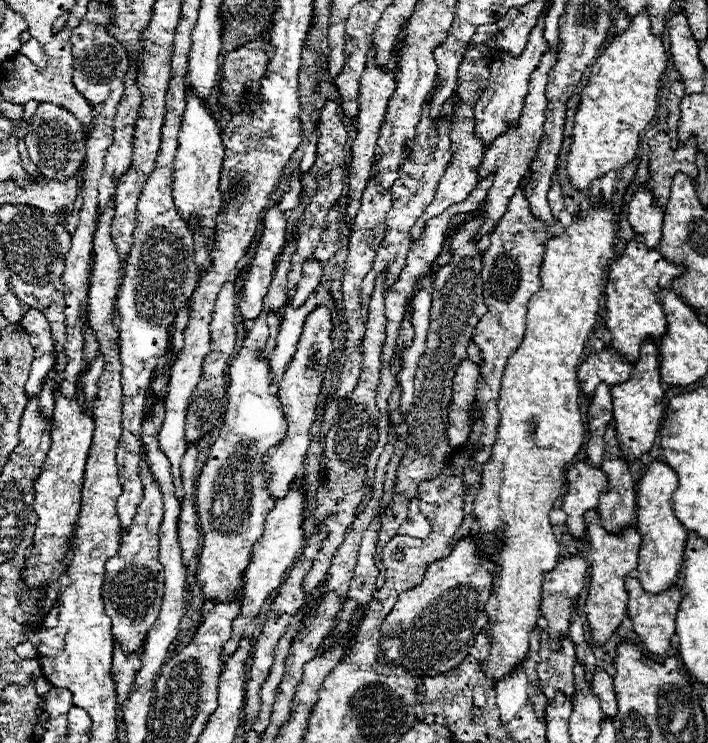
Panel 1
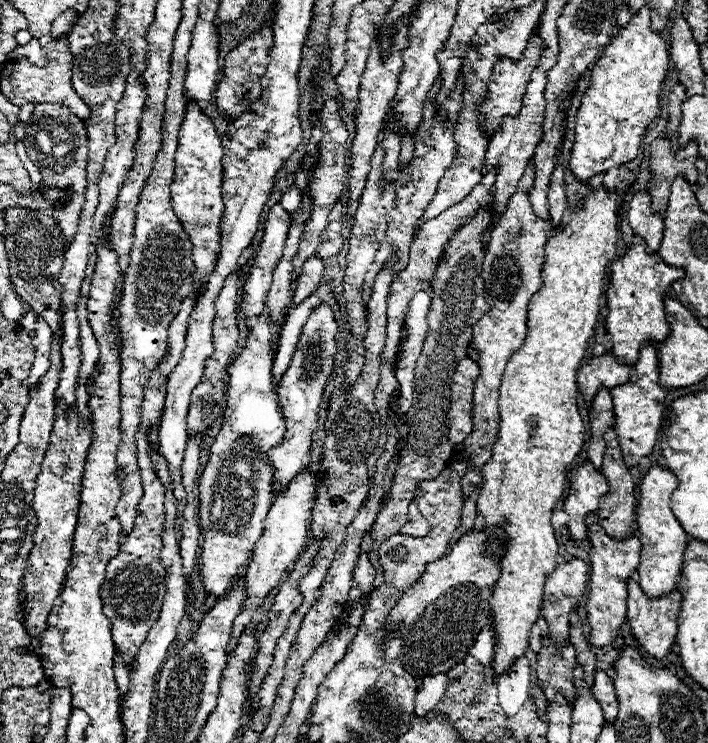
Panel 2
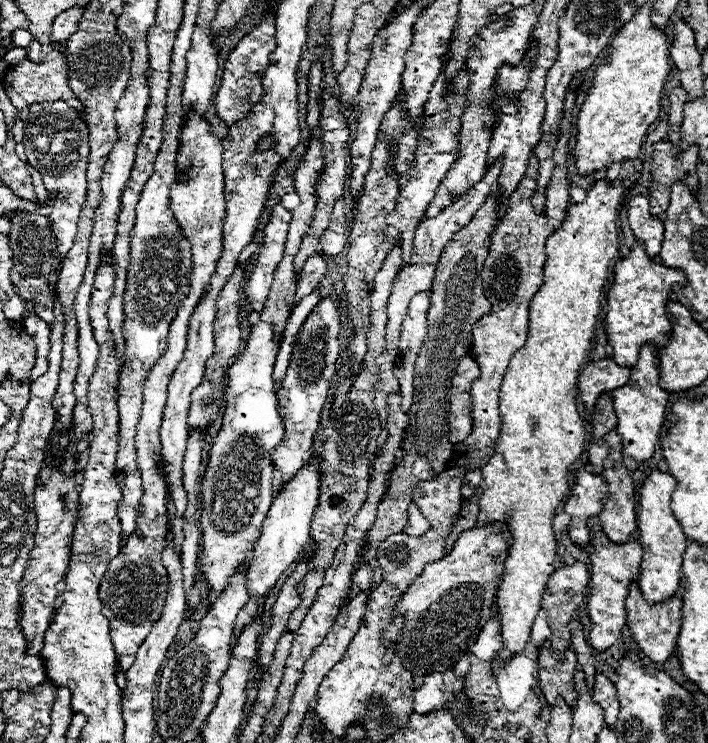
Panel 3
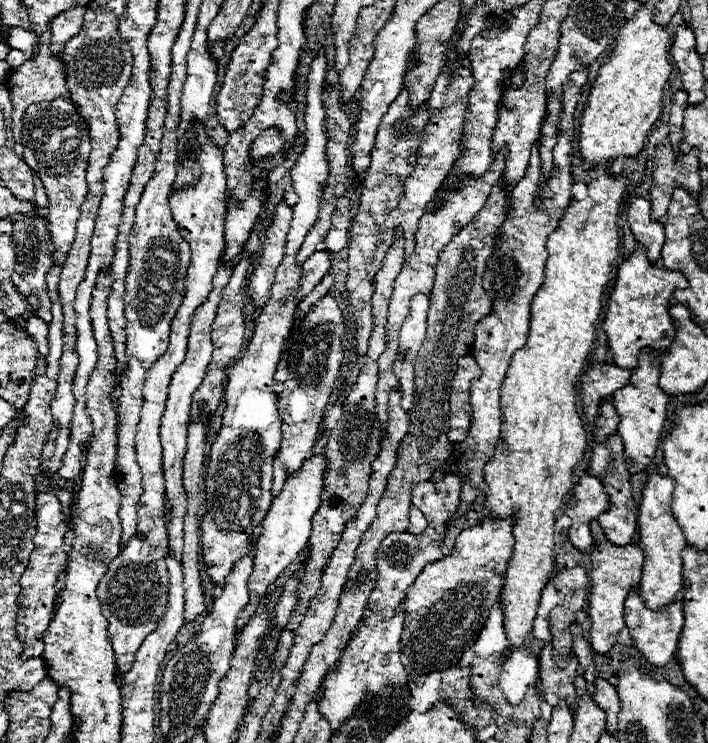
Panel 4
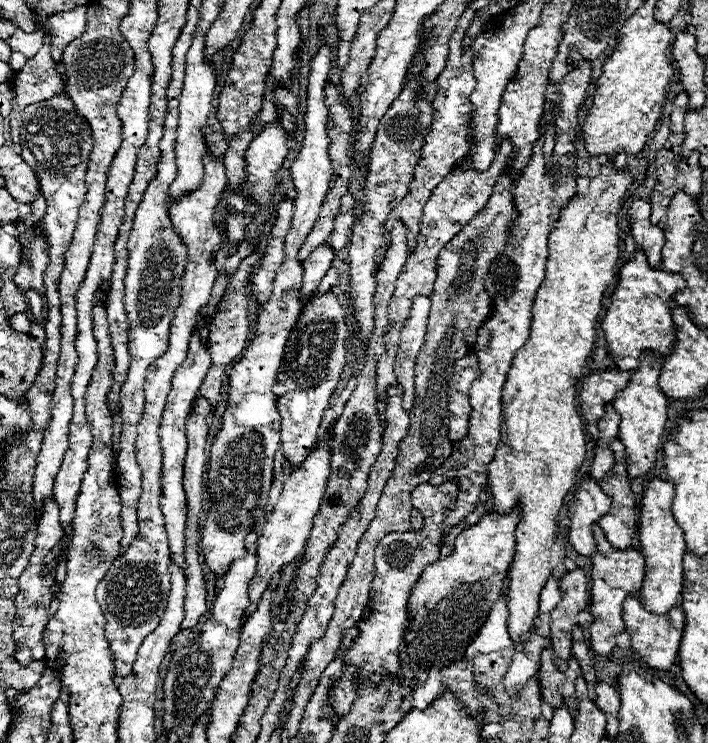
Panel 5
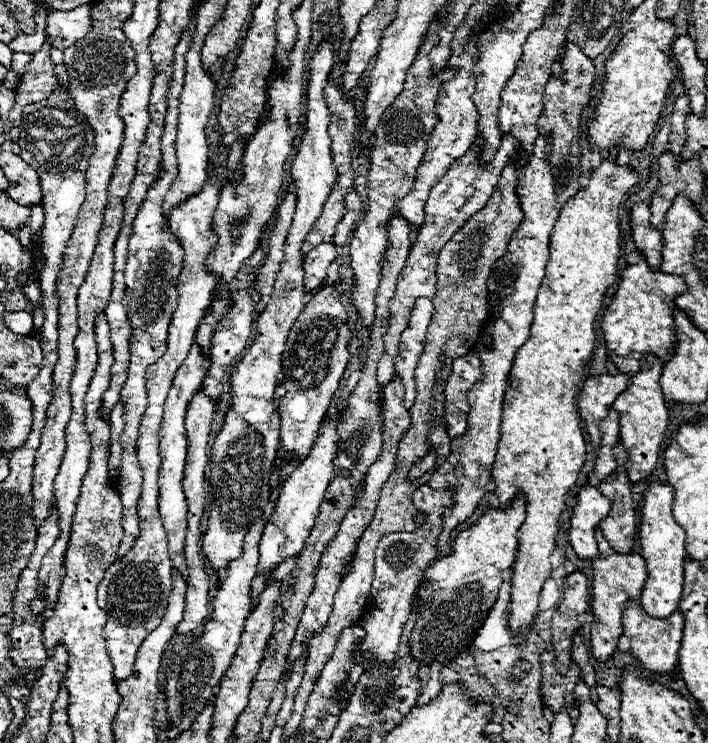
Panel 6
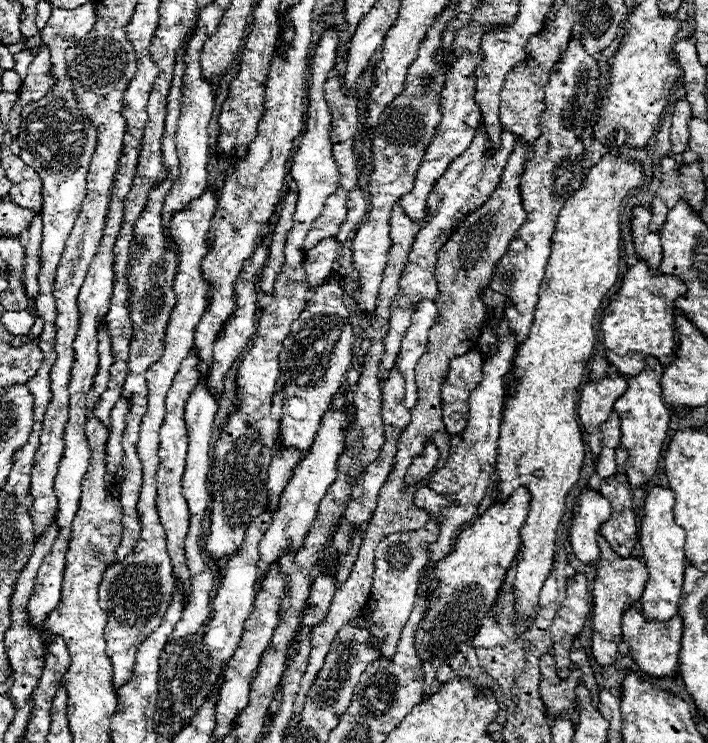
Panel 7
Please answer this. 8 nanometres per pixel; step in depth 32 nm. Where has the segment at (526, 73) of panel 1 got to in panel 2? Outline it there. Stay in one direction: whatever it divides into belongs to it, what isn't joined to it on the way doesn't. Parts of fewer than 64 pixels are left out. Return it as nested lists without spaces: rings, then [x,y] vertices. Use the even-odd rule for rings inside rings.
[[[530,36],[530,42],[522,54],[520,60],[512,62],[512,60],[500,60],[496,66],[494,66],[494,72],[492,72],[492,80],[490,80],[490,94],[486,98],[486,102],[482,104],[480,112],[482,112],[482,128],[488,136],[492,136],[500,124],[502,124],[502,116],[518,116],[520,112],[520,106],[522,106],[522,94],[526,92],[526,84],[530,80],[530,74],[532,70],[536,68],[538,64],[538,58],[540,58],[540,52],[542,52],[542,40],[538,36]]]

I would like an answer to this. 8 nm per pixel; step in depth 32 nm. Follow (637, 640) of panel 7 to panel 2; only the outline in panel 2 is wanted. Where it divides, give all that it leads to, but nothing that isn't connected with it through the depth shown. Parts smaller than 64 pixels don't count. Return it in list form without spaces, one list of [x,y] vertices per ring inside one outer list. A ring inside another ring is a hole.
[[[628,580],[628,622],[630,622],[630,630],[634,634],[634,638],[638,640],[640,648],[650,654],[656,660],[666,658],[666,654],[672,650],[674,646],[674,638],[678,634],[678,612],[680,612],[680,602],[682,596],[678,592],[672,592],[668,596],[664,596],[662,600],[648,600],[646,594],[642,592],[640,584],[634,580]]]

